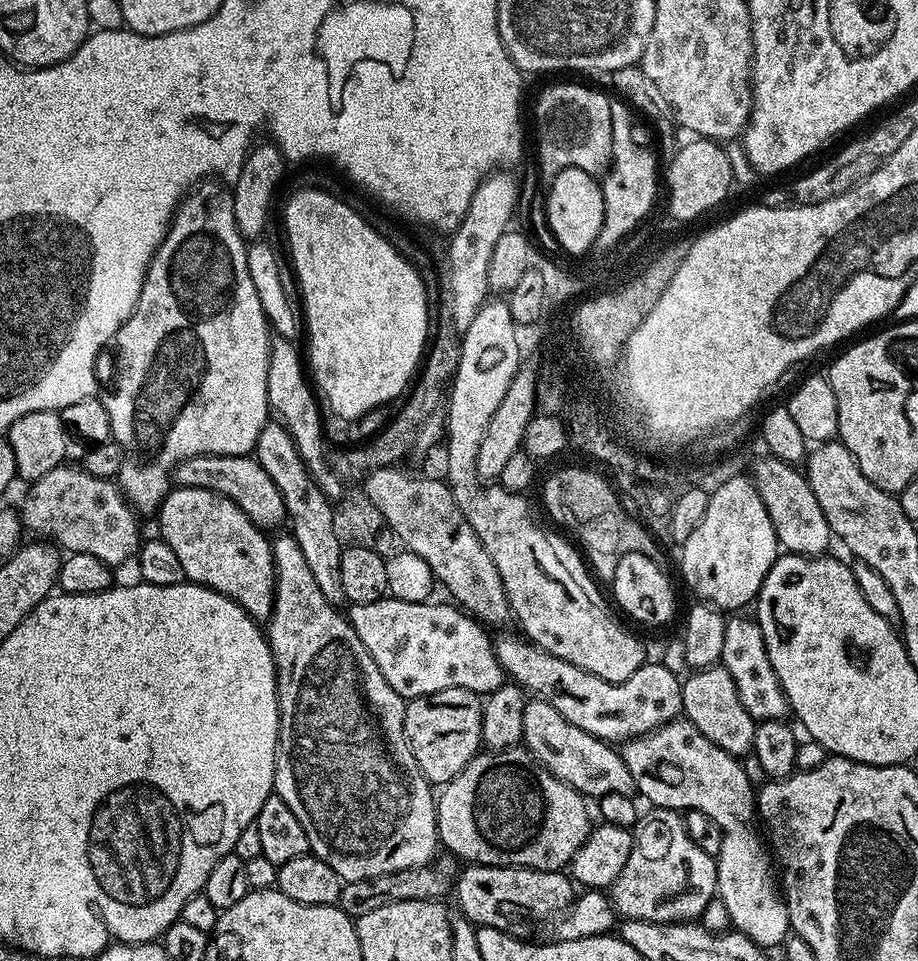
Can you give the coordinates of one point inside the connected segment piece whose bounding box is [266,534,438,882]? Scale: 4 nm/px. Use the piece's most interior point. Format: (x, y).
(343, 764)

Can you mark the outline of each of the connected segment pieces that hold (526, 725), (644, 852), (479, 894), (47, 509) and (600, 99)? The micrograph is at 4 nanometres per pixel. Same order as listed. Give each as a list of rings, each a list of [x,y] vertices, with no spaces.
[[[527,701],[523,712],[523,745],[555,777],[562,780],[588,798],[599,798],[607,793],[637,795],[634,777],[630,774],[621,753],[607,741],[568,722],[548,701]]]
[[[653,807],[648,817],[639,821],[632,837],[630,858],[622,866],[622,874],[614,878],[610,889],[611,905],[624,920],[645,920],[659,924],[683,924],[703,917],[706,906],[717,899],[716,859],[706,854],[684,825],[683,815],[679,811]]]
[[[468,864],[467,867],[455,877],[454,892],[456,888],[456,900],[460,903],[459,915],[465,916],[473,924],[486,927],[496,927],[498,930],[512,933],[516,937],[527,937],[528,931],[535,924],[551,921],[560,916],[572,904],[574,900],[574,881],[571,875],[563,871],[543,872],[533,868],[499,868],[489,864]]]
[[[65,462],[59,468],[50,470],[50,474],[42,474],[42,478],[35,480],[29,487],[32,489],[29,490],[28,497],[24,500],[24,508],[22,507],[25,529],[29,533],[37,532],[40,535],[37,537],[51,542],[57,549],[68,554],[74,552],[94,554],[94,558],[98,558],[110,566],[124,564],[127,560],[129,563],[140,551],[142,543],[140,524],[136,521],[138,519],[137,513],[129,504],[128,499],[124,497],[119,483],[113,482],[111,479],[94,477],[83,466],[71,468],[70,464]]]
[[[552,84],[536,100],[536,160],[545,178],[557,176],[567,168],[586,170],[591,176],[603,177],[612,162],[612,123],[610,106],[613,101],[596,88],[584,84]]]

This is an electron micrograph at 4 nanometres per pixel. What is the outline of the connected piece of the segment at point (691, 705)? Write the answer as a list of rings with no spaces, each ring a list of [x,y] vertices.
[[[723,666],[701,668],[691,673],[689,680],[683,681],[682,708],[683,715],[698,728],[715,746],[721,747],[737,758],[743,758],[752,751],[754,730],[757,721],[742,706],[742,698],[738,698],[738,690],[734,686],[734,678]]]

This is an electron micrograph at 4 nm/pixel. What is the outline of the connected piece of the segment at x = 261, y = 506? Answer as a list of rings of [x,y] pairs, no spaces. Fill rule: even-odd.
[[[196,455],[176,465],[170,476],[177,487],[208,489],[230,498],[261,530],[269,530],[268,528],[283,525],[287,517],[281,492],[274,486],[273,479],[266,474],[255,457],[249,455]]]

